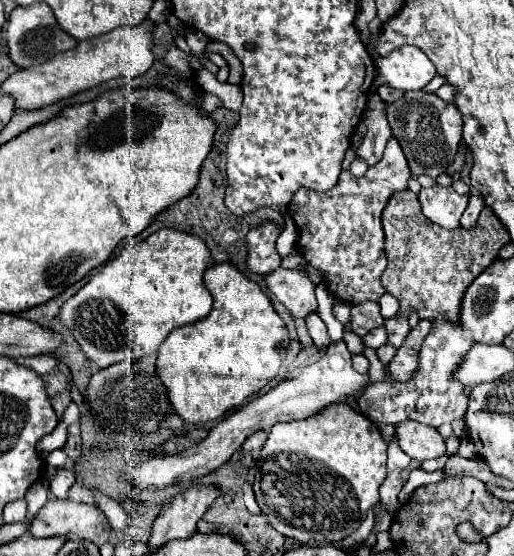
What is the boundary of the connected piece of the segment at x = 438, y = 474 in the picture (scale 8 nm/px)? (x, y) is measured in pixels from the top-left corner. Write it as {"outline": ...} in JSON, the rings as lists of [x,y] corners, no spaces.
{"outline":[[[419,467],[419,469],[415,469],[415,471],[411,471],[411,475],[409,475],[407,483],[403,485],[403,489],[401,489],[401,493],[399,493],[399,501],[401,501],[401,505],[409,501],[411,493],[413,493],[417,487],[431,485],[431,483],[439,483],[441,479],[443,479],[443,471],[441,471],[441,469],[439,469],[439,471],[435,471],[435,473],[425,473],[421,467]]]}

